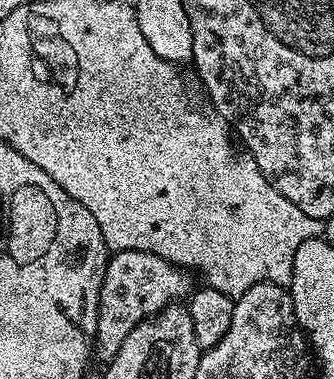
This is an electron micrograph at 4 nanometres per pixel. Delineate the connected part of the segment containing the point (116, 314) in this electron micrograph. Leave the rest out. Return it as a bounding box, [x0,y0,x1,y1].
[92,250,191,362]

